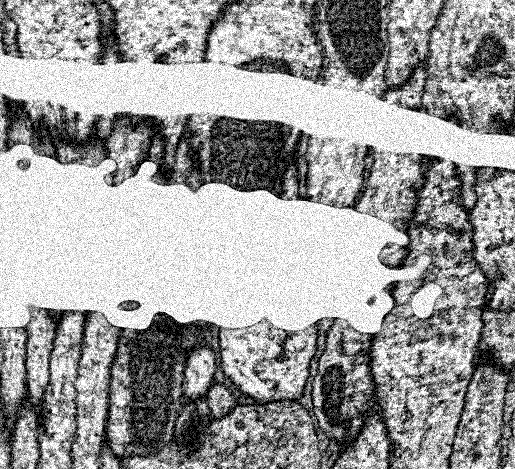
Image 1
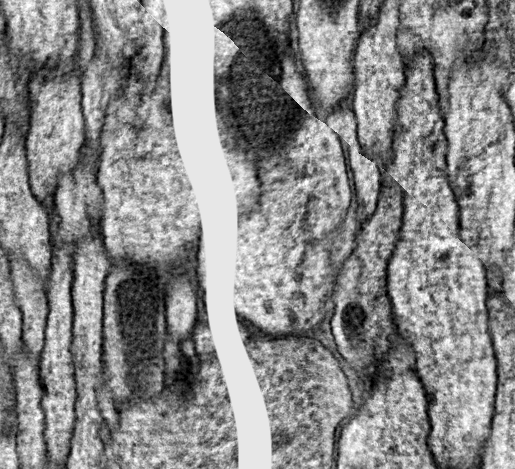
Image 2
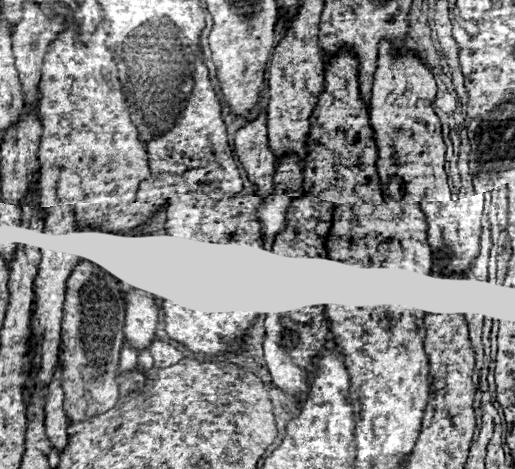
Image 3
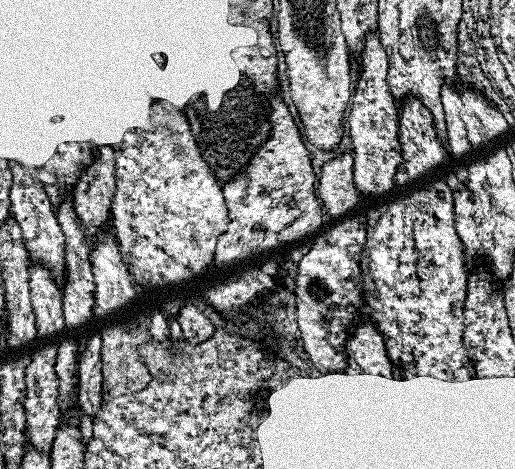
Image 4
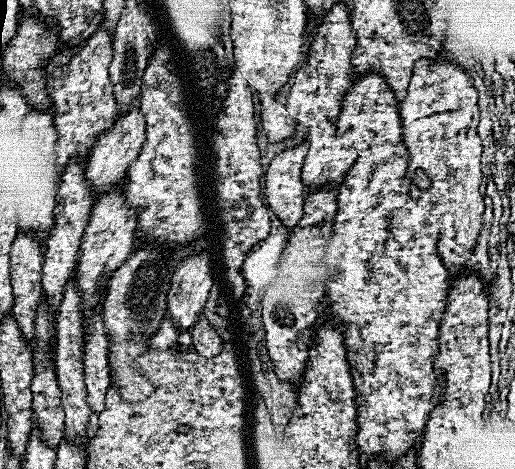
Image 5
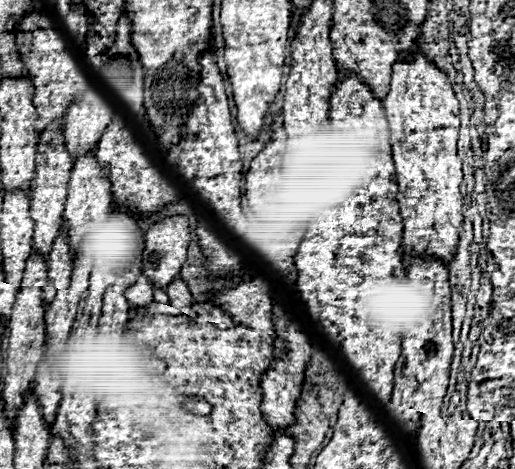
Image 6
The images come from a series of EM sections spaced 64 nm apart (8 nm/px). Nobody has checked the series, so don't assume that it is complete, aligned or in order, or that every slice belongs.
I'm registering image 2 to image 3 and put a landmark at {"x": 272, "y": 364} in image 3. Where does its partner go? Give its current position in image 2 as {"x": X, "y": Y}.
{"x": 341, "y": 339}

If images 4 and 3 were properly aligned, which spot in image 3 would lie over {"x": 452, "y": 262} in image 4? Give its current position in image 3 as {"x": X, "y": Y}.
{"x": 416, "y": 235}

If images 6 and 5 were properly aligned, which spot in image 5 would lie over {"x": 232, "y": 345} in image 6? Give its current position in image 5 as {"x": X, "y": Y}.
{"x": 218, "y": 370}

